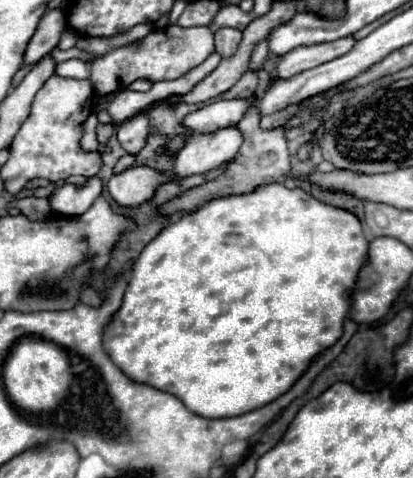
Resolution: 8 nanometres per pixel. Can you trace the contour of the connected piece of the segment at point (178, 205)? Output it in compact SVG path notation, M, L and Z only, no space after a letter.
M251 105L245 113L245 117L239 121L239 129L245 137L239 153L235 155L235 159L231 159L231 163L227 165L227 169L217 175L215 179L199 185L199 187L193 187L177 197L173 197L171 201L167 201L165 205L159 207L159 213L165 215L165 217L171 217L173 213L191 213L191 211L197 211L197 207L205 201L211 201L215 197L227 197L227 195L241 195L241 193L249 193L249 191L255 191L255 187L261 187L265 185L267 181L275 181L275 179L281 179L281 177L289 177L291 175L291 165L289 165L289 153L287 153L287 139L285 139L285 133L287 129L285 127L279 127L279 129L273 129L273 131L261 131L259 127L259 109L257 105Z

